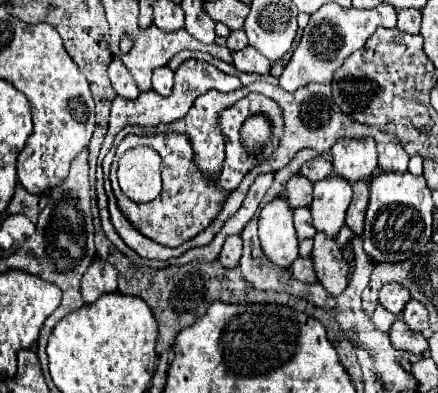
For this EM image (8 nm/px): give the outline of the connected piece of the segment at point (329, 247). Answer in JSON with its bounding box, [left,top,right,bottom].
[311,232,349,296]

